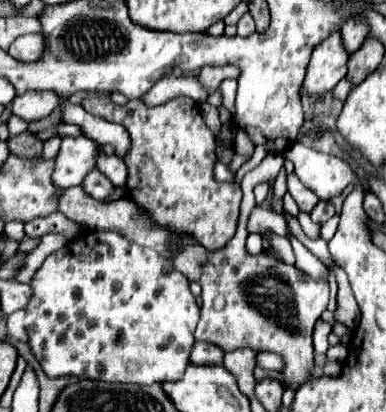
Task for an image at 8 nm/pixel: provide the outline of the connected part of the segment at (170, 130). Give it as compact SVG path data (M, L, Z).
M92 96L86 98L80 104L88 114L104 118L108 122L120 124L126 128L130 134L130 150L124 156L126 168L128 168L128 182L126 182L126 192L128 198L132 198L138 208L148 212L154 222L160 226L168 226L170 236L190 236L204 248L220 250L224 244L236 234L238 226L238 214L240 214L240 200L242 200L242 190L236 184L226 184L226 182L216 182L214 178L214 164L216 164L216 142L214 134L202 120L200 106L190 100L190 98L174 98L162 106L146 106L140 98L128 100L124 106L114 104L110 98L100 98Z

